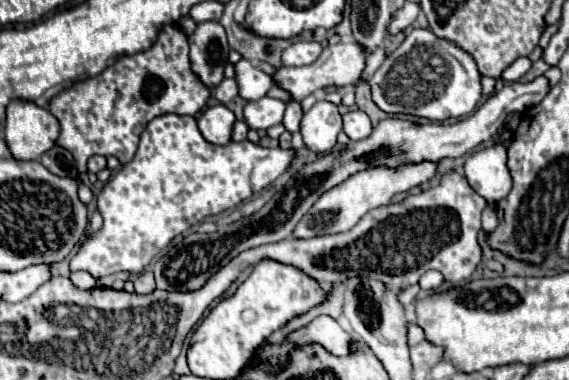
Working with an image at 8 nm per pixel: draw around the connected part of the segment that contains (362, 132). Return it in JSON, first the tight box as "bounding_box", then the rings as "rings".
{"bounding_box":[343,109,371,141],"rings":[[[355,109],[355,111],[347,111],[343,115],[343,131],[347,133],[349,139],[353,141],[359,141],[359,139],[365,139],[369,133],[371,133],[371,121],[369,117]]]}

